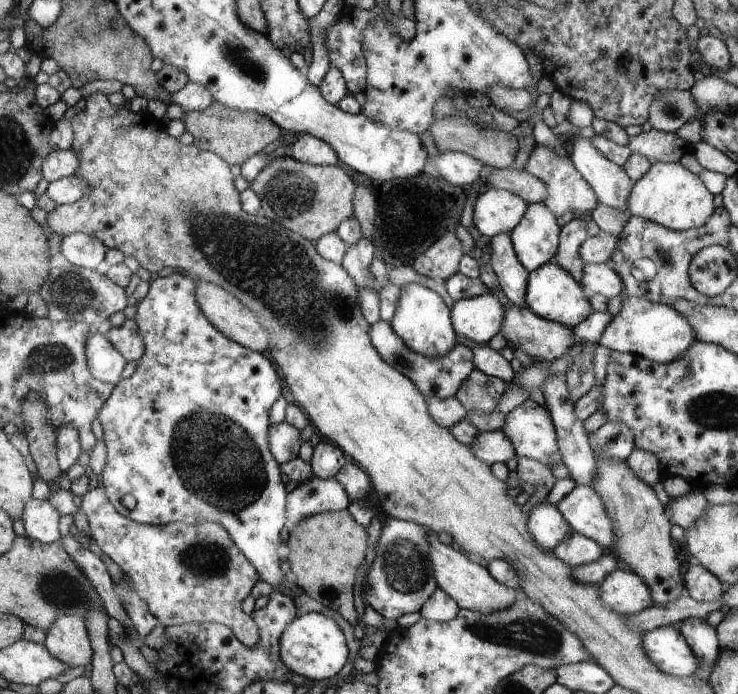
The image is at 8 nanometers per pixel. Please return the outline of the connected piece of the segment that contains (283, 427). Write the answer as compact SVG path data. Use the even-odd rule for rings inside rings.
M283 421L269 431L269 444L278 464L286 464L298 457L302 444L300 430Z

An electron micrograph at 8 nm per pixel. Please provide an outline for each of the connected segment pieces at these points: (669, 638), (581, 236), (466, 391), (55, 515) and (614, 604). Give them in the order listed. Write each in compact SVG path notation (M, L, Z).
M674 626L647 630L643 645L650 660L663 673L684 678L701 670L701 660Z
M572 219L566 226L561 226L561 228L560 246L558 246L556 256L551 261L556 262L558 266L562 266L576 282L581 282L586 263L580 255L580 246L591 237L586 232L588 222Z
M474 370L461 384L455 397L467 412L493 413L506 392L507 383L494 376L486 376L481 370Z
M30 500L25 506L22 520L26 535L32 540L42 541L42 544L60 544L58 522L60 510L47 500Z
M614 570L597 586L602 590L602 601L623 616L637 615L657 603L649 582L636 572Z

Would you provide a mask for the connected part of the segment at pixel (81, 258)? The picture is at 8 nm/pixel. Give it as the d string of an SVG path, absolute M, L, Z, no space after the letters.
M82 233L65 234L60 240L60 252L74 266L94 269L104 261L108 246L96 236Z

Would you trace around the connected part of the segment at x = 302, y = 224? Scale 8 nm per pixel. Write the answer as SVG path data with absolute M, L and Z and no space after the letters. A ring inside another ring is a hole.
M302 134L292 138L289 144L289 155L272 159L249 188L260 199L262 216L316 242L321 236L335 232L353 215L357 184L336 165L338 155L328 142Z

